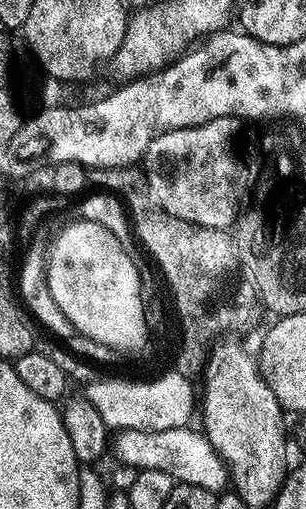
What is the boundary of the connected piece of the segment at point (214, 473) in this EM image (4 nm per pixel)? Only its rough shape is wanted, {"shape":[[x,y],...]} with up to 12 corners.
{"shape":[[117,430],[126,466],[213,493],[228,468],[203,430]]}

